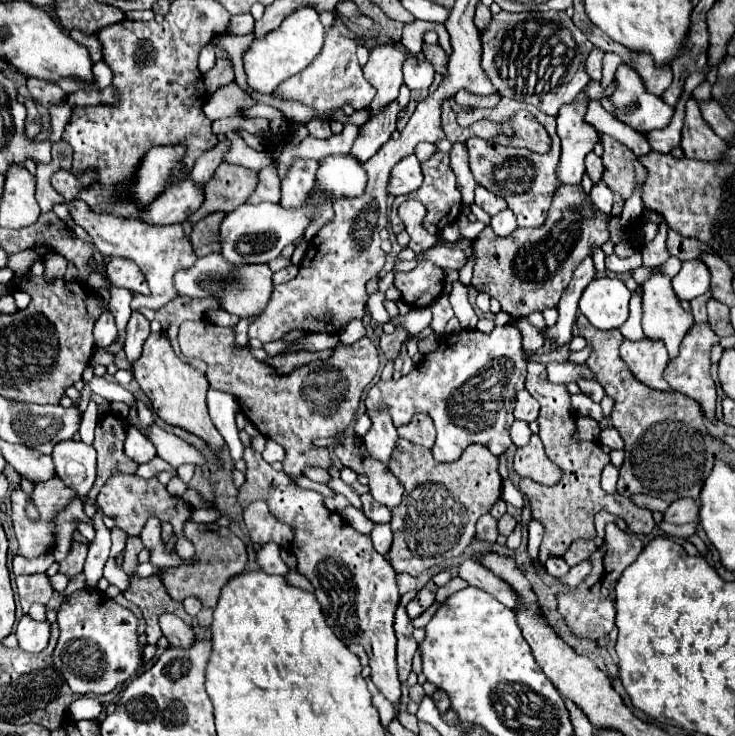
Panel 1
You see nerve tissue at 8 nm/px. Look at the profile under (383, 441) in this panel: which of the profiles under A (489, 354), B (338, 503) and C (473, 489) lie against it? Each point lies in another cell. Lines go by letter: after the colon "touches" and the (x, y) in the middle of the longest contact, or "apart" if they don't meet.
A: touches (387, 409)
B: apart
C: touches (393, 449)

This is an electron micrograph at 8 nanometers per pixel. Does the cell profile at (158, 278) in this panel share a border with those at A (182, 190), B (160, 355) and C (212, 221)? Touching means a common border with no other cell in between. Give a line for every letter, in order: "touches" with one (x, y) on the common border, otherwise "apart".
A: touches (155, 224)
B: apart
C: touches (193, 248)

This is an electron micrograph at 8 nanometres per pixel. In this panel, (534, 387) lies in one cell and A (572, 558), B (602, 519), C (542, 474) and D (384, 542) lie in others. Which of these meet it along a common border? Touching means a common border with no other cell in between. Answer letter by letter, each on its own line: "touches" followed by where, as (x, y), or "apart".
A: touches (574, 541)
B: touches (612, 514)
C: touches (551, 461)
D: apart

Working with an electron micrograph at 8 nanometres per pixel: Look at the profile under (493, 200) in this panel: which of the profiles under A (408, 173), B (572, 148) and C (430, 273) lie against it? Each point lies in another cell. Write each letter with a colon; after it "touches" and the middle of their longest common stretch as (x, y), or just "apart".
A: apart
B: apart
C: apart

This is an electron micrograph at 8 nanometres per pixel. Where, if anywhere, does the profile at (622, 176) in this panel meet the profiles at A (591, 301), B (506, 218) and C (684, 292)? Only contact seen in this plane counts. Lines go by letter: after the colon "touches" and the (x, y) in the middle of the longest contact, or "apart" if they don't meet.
A: apart
B: apart
C: apart

